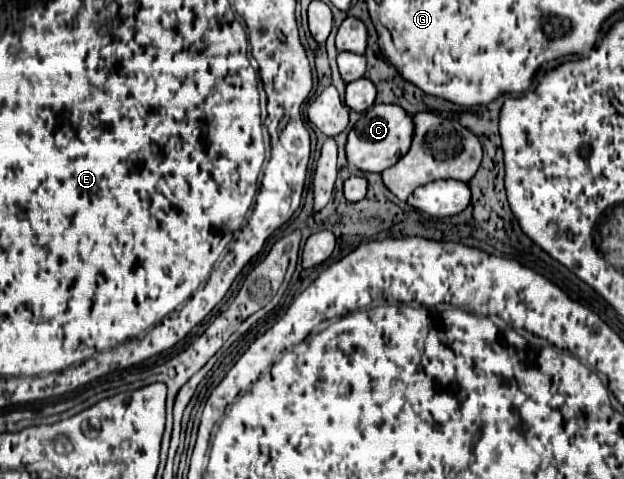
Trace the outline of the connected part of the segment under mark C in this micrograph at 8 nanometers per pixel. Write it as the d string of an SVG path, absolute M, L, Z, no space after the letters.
M375 104L371 106L357 124L349 130L347 138L347 160L365 172L383 172L391 168L399 158L403 158L411 148L411 138L415 134L415 122L397 104Z

